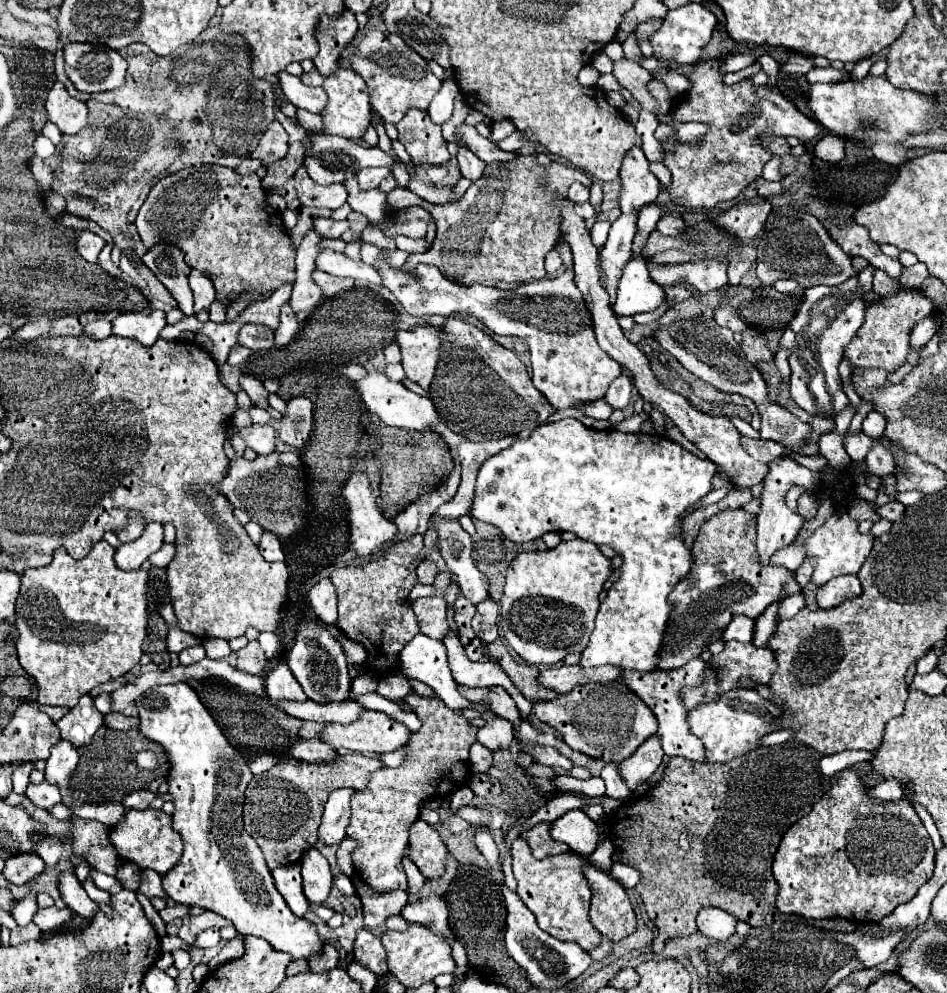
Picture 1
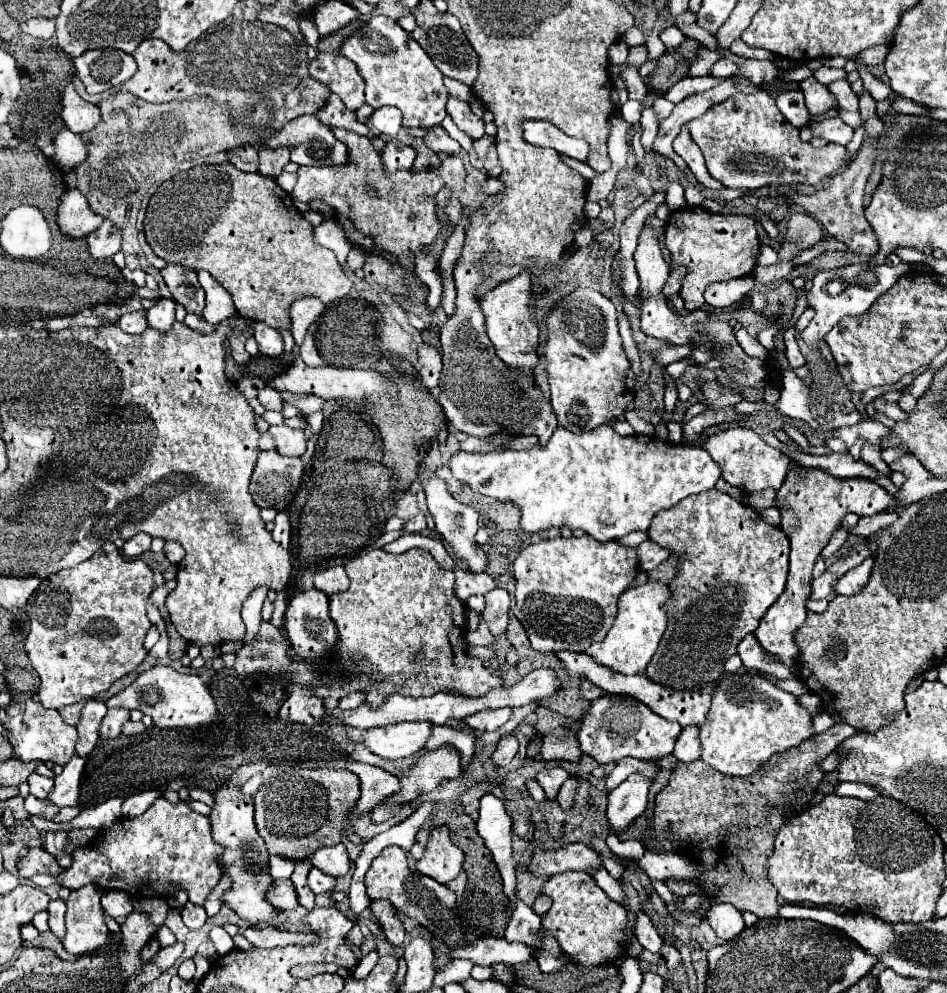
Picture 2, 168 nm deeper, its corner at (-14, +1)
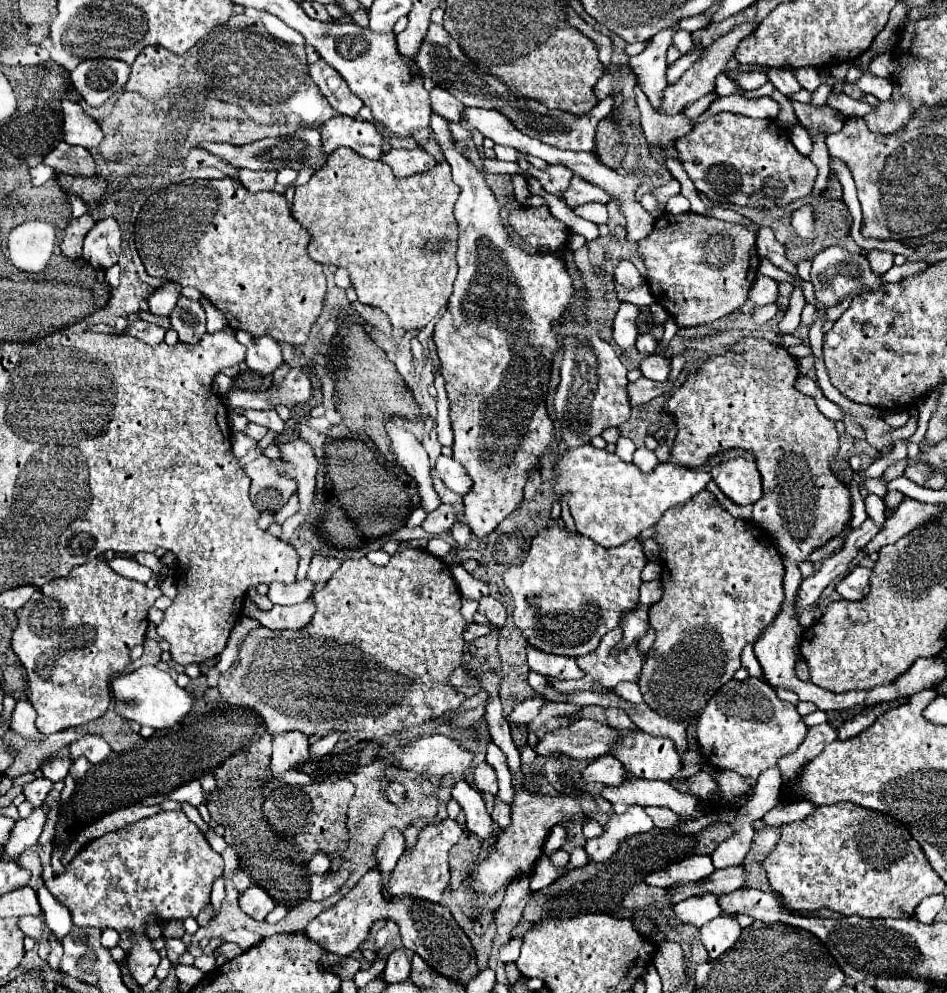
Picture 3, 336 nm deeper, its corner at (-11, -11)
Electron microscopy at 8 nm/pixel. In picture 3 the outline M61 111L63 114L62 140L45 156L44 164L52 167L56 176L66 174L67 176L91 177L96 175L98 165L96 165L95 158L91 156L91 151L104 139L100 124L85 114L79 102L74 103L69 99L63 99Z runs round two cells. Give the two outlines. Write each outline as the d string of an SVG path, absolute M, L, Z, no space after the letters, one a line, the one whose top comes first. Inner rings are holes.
M69 99L61 101L62 140L68 145L94 150L104 139L100 124L86 115L81 105Z
M61 140L43 159L44 164L52 167L56 176L91 177L97 174L98 165L91 151L80 146L68 145Z

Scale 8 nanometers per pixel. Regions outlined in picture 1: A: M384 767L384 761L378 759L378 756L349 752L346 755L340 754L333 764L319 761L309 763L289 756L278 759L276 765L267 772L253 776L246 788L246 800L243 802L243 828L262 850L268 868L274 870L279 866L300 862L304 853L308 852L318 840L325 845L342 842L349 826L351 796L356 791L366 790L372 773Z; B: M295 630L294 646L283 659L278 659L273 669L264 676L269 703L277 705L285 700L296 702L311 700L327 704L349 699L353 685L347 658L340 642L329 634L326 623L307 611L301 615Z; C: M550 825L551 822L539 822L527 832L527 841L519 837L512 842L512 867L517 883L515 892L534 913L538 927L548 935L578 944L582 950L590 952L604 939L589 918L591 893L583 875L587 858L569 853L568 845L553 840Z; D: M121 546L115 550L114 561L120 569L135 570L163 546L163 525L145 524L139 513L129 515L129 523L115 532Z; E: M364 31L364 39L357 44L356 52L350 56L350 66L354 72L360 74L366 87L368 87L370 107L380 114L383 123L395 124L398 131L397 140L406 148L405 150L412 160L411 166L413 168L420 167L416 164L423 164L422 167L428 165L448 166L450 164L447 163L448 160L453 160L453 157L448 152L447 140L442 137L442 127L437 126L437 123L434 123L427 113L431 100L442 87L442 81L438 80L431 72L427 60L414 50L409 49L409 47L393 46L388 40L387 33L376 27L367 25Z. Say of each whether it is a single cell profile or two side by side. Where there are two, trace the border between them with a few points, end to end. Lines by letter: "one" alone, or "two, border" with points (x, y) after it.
A: two, border (356, 790), (349, 787), (337, 788), (328, 796), (317, 829), (317, 837), (319, 839)
B: two, border (283, 658), (295, 679), (308, 699)
C: two, border (527, 841), (529, 850), (536, 858), (543, 858), (547, 855), (562, 852), (568, 853)
D: two, border (146, 524), (142, 533), (136, 539), (121, 544)
E: two, border (426, 111), (411, 108), (395, 125)

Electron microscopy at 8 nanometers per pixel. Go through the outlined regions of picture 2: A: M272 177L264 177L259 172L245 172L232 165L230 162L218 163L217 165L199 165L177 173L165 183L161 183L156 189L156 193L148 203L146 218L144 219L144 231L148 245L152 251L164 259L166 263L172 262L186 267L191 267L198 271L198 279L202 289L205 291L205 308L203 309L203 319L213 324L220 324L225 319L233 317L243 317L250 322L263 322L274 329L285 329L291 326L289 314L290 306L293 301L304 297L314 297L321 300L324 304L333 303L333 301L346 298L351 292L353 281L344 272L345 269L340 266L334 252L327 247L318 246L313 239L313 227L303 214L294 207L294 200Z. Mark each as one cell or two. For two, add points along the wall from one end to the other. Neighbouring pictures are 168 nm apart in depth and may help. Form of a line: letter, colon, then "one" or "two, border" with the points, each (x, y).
A: two, border (198, 271), (204, 269), (229, 294), (235, 307), (236, 316)

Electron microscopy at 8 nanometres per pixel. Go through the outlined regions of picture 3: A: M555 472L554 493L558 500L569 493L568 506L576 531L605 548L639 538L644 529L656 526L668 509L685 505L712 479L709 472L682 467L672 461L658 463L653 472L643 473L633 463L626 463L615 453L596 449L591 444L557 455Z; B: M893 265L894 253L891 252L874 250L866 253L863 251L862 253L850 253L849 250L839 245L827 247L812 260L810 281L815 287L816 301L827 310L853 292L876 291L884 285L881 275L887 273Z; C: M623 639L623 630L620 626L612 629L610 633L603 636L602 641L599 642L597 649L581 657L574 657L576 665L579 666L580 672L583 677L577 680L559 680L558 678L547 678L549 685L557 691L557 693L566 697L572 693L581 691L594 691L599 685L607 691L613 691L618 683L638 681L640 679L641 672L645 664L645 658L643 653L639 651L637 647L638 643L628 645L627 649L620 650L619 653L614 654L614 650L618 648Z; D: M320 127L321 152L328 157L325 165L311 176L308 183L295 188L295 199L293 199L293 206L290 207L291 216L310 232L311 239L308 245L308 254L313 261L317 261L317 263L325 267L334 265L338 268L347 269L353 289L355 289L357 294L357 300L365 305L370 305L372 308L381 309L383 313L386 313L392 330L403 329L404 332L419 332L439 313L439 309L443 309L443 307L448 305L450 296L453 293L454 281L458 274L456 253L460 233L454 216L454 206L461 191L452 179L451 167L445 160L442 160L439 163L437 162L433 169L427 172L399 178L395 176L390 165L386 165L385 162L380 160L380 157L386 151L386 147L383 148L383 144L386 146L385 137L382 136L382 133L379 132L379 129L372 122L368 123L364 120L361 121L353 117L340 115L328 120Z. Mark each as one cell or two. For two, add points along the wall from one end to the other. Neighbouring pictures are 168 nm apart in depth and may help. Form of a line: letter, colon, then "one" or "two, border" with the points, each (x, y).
A: one
B: two, border (865, 253), (869, 267), (880, 276)
C: one
D: two, border (328, 156), (335, 148), (343, 145), (351, 148), (360, 156), (379, 160)

